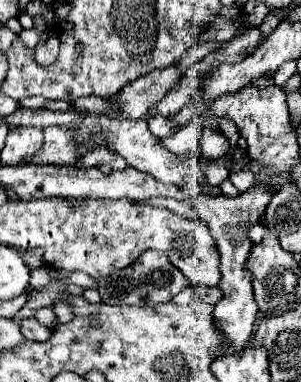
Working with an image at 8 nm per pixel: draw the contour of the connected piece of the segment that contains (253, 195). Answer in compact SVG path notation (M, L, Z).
M257 182L249 192L241 194L237 198L199 196L193 200L199 218L209 226L211 236L215 238L215 244L221 254L221 276L223 278L219 282L219 288L223 290L223 298L213 308L213 322L217 324L217 328L225 336L225 340L229 342L231 350L241 350L247 346L251 332L253 332L253 322L255 322L255 316L259 310L255 304L255 298L253 298L251 278L249 278L249 274L245 274L245 258L249 256L249 250L253 246L253 242L247 238L247 230L251 224L259 222L271 196L273 196L271 188L263 182Z

